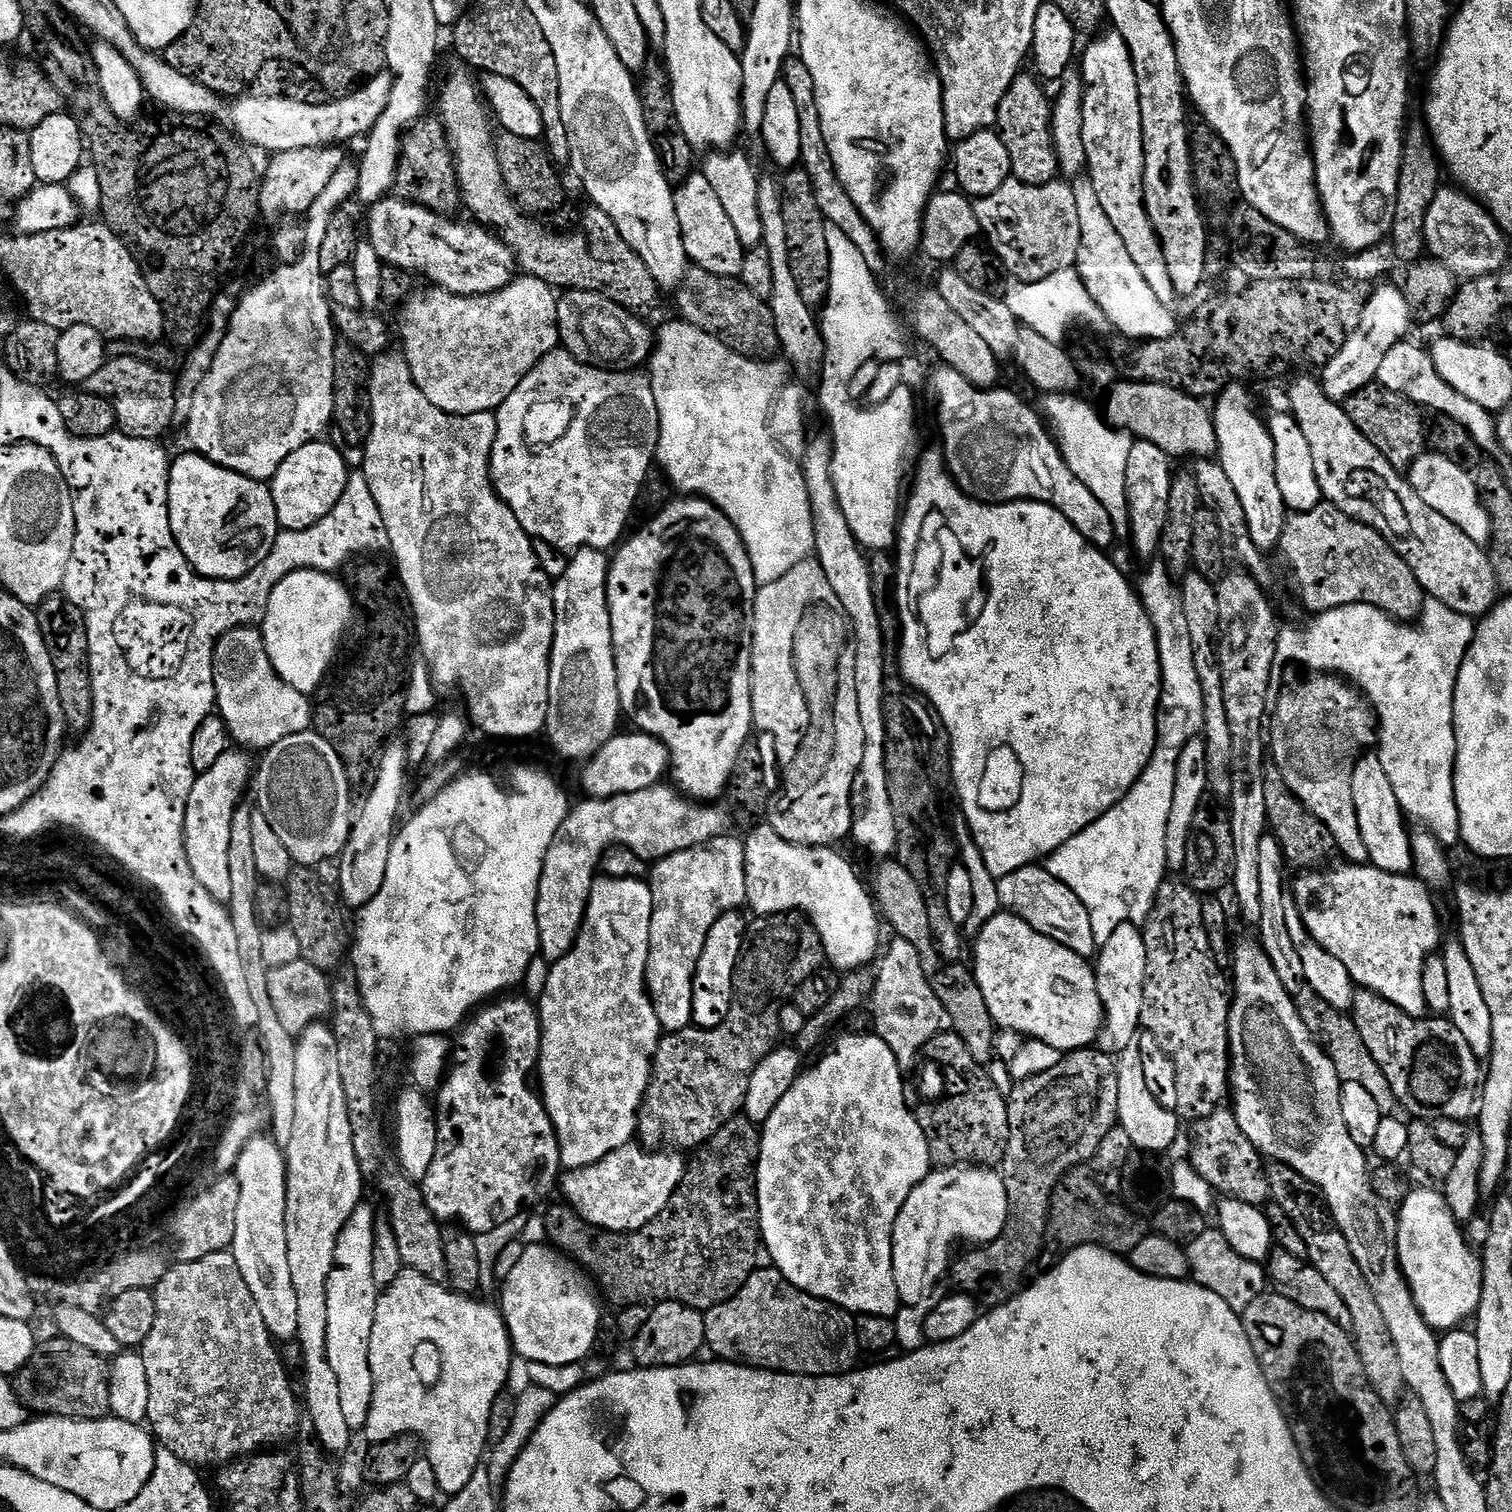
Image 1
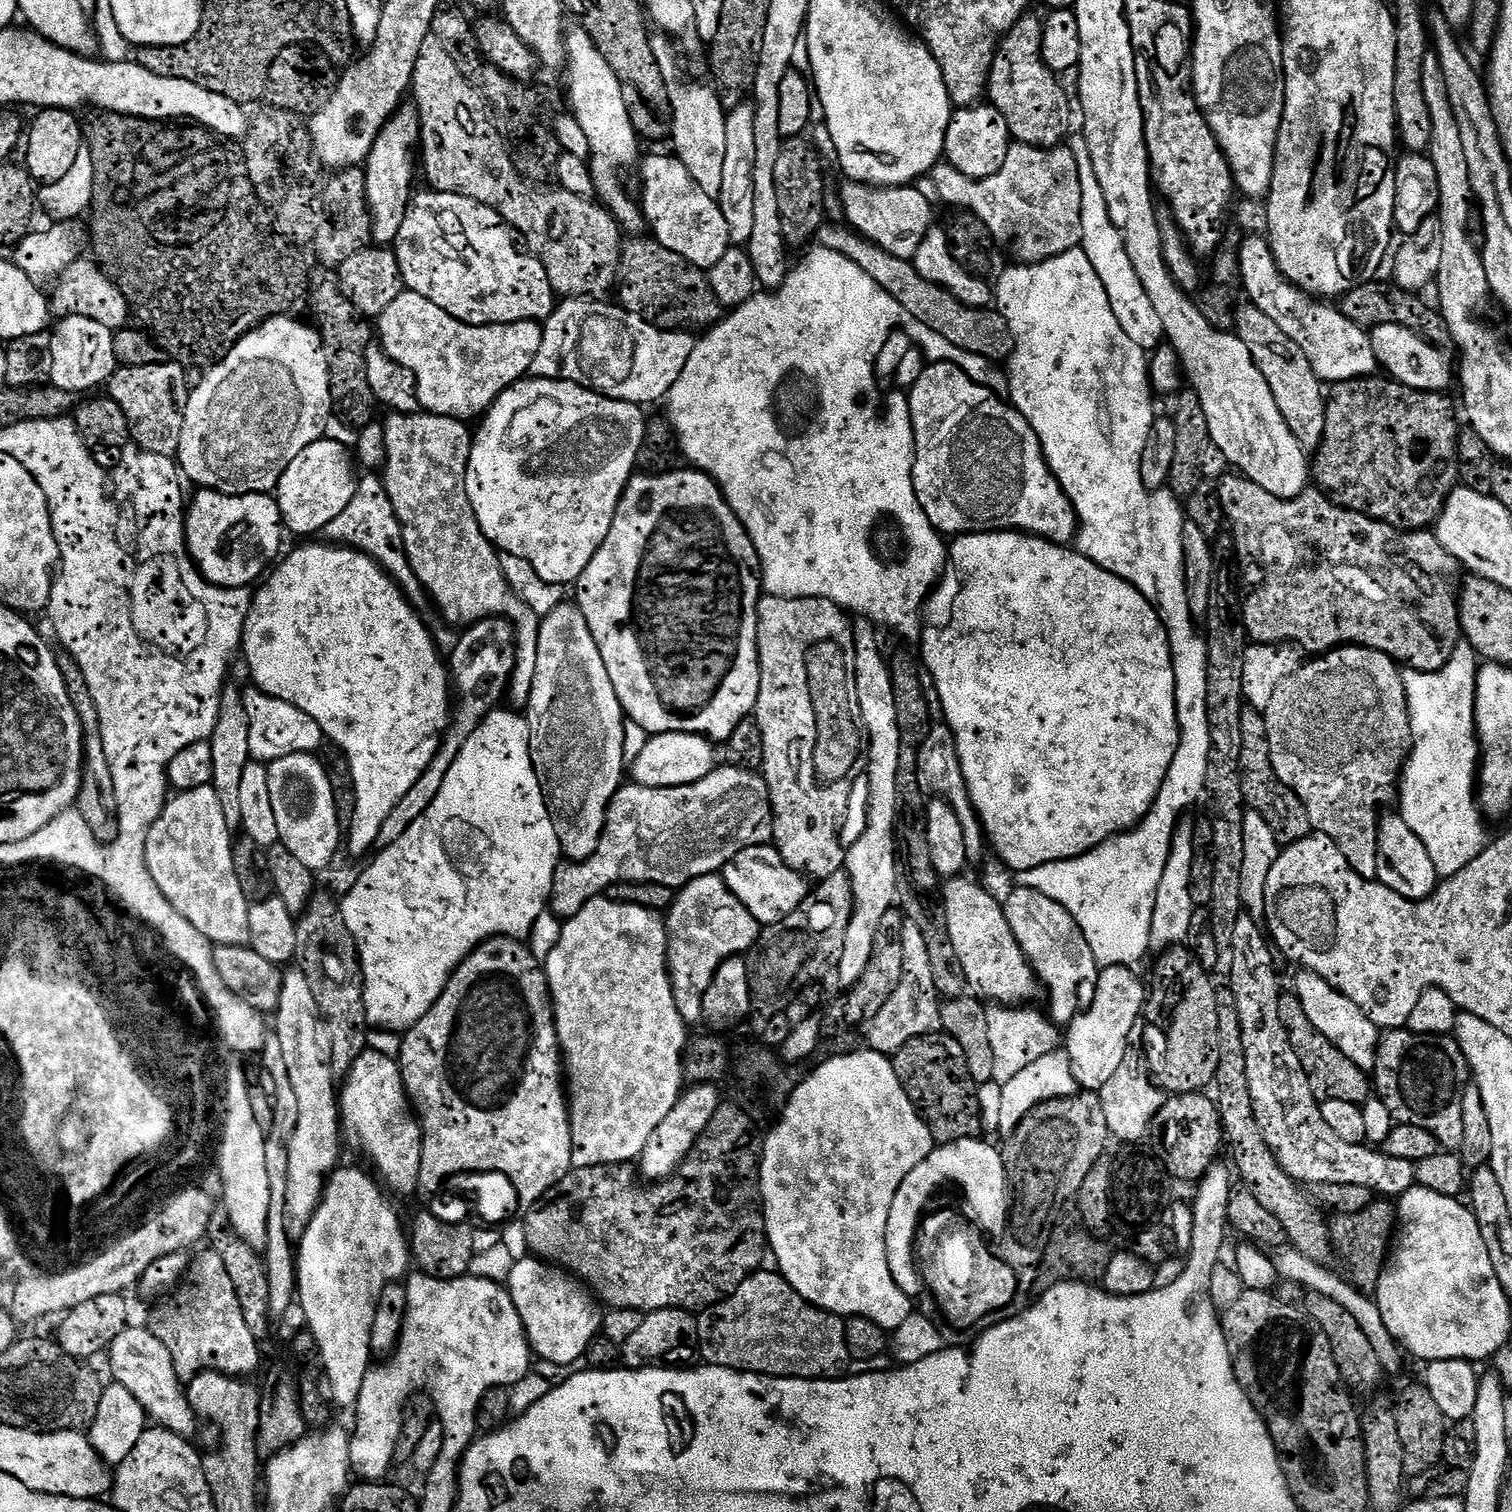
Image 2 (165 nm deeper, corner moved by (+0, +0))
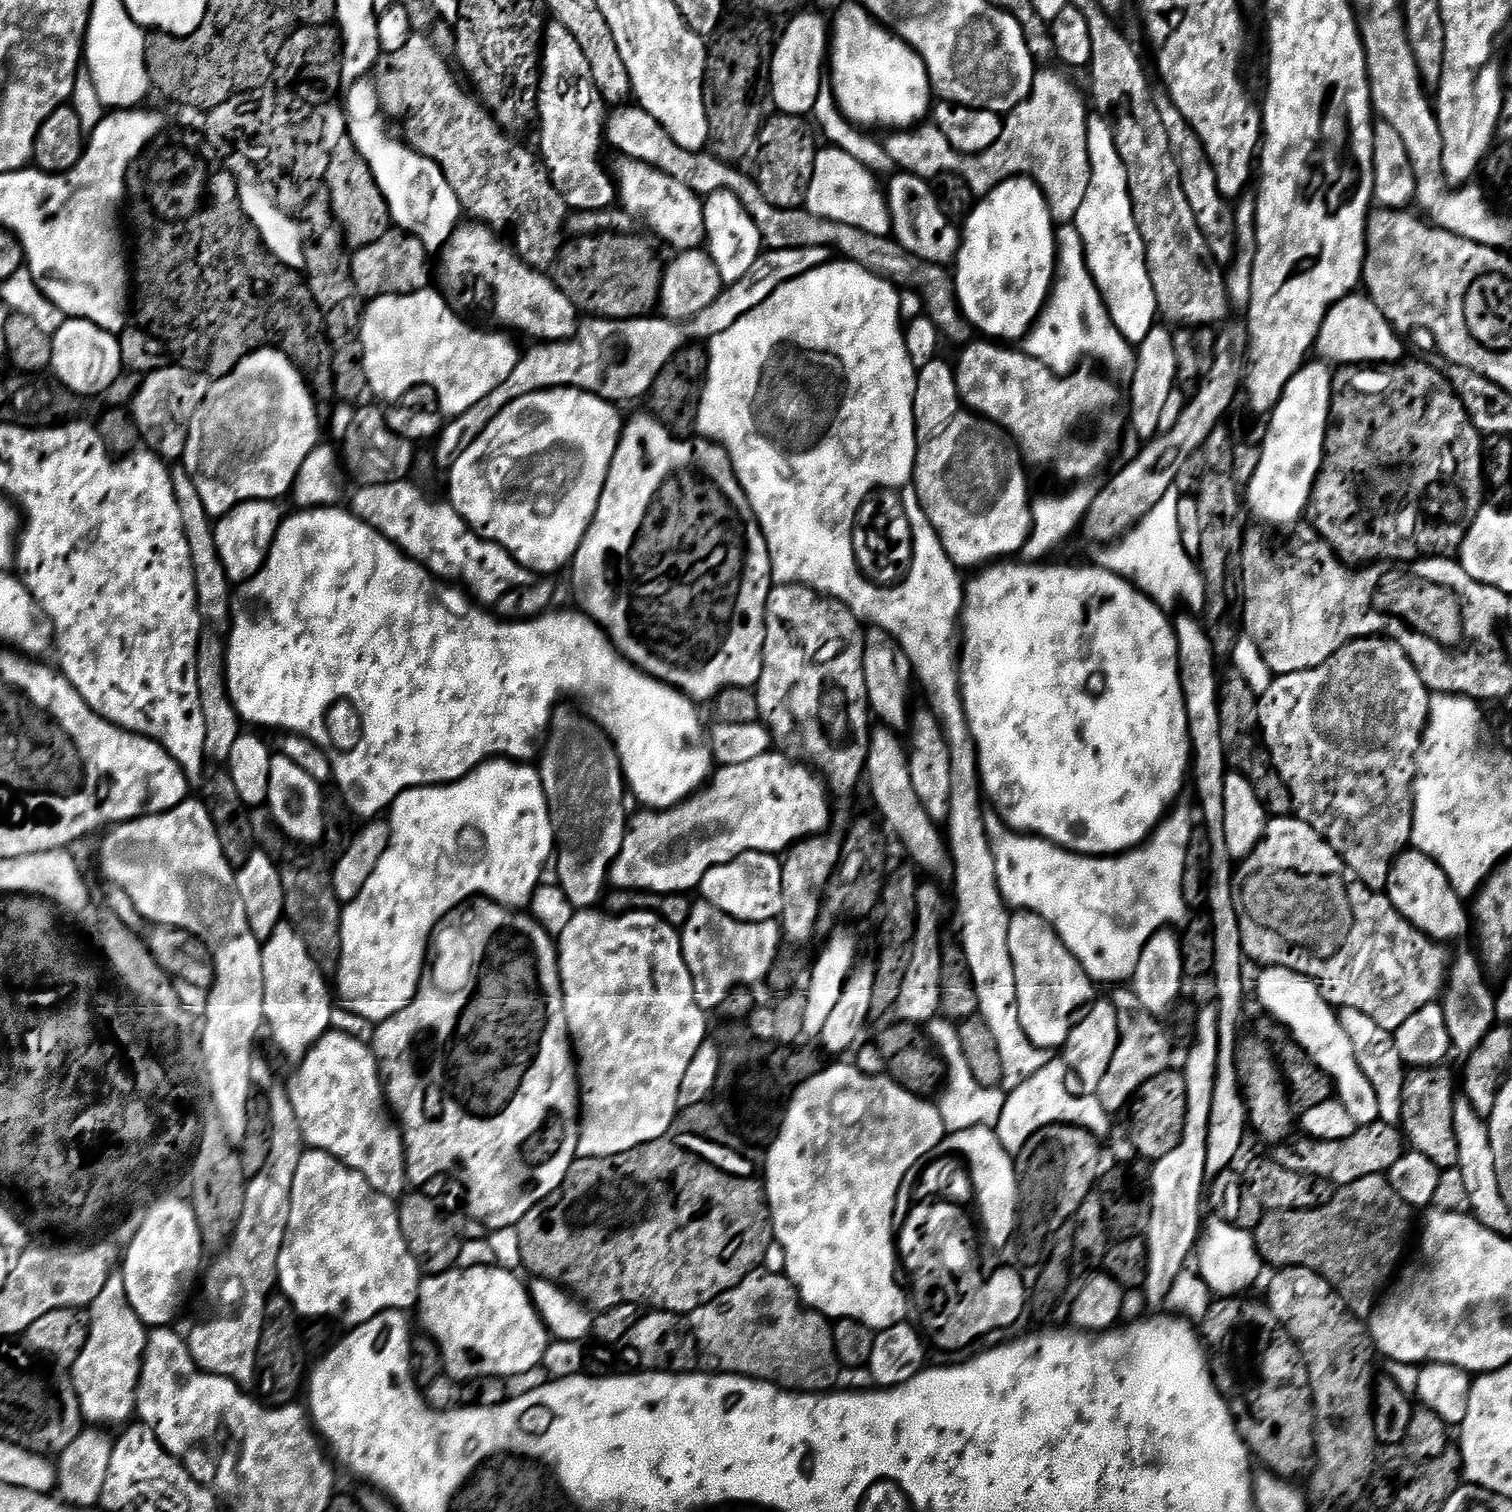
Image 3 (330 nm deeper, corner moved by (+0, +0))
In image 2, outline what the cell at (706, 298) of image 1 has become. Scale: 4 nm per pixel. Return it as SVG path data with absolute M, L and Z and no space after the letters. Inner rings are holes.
M632 238L620 249L620 270L618 273L618 303L630 314L650 322L656 328L669 330L707 330L722 319L722 305L710 286L705 269L696 268L682 254L666 250L655 238Z

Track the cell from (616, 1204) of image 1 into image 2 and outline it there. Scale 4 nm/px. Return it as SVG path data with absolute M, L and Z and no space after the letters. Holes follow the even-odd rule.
M696 1086L693 1092L685 1091L680 1101L662 1118L658 1130L650 1134L650 1142L642 1149L638 1157L638 1172L645 1181L659 1182L672 1175L682 1161L690 1154L696 1145L696 1139L704 1133L710 1118L720 1108L722 1097L716 1086Z

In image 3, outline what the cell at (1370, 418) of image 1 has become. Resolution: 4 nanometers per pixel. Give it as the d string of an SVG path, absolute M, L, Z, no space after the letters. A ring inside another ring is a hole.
M1409 359L1387 366L1344 366L1332 377L1332 405L1328 415L1328 433L1324 443L1324 457L1320 473L1308 499L1307 519L1317 534L1332 547L1333 552L1349 566L1372 566L1375 560L1384 562L1415 562L1425 558L1448 558L1459 553L1462 542L1485 503L1484 445L1482 433L1470 422L1456 391L1450 386L1443 371L1428 364Z

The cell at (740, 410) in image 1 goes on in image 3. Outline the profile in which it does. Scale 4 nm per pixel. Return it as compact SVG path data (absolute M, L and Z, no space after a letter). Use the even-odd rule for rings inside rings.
M843 258L833 259L827 264L818 266L790 282L786 286L778 286L762 306L754 306L750 314L738 318L730 330L722 330L713 340L707 341L706 351L708 363L704 377L704 391L700 394L700 409L696 412L695 431L705 440L711 440L721 445L728 453L732 469L736 472L738 482L750 502L752 512L760 523L762 534L766 538L766 546L772 563L772 578L776 584L803 584L805 588L812 588L827 596L829 600L838 600L845 604L852 613L865 625L881 628L898 642L898 646L910 658L913 677L924 687L928 695L927 707L938 718L942 726L942 734L946 738L946 746L950 750L950 802L948 803L948 818L946 821L946 843L950 853L950 880L956 883L956 912L960 915L960 937L958 943L966 954L966 962L970 966L970 974L974 978L974 986L978 990L978 1006L980 1019L990 1026L990 1034L994 1034L994 1043L998 1045L998 1054L1002 1058L1002 1085L1005 1093L1012 1092L1026 1082L1028 1078L1038 1073L1054 1058L1051 1048L1034 1046L1022 1030L1018 1022L1018 1008L1016 1002L1016 983L1014 982L1013 962L1010 958L1010 909L1005 904L1000 891L998 880L994 874L994 856L990 850L984 813L986 804L982 797L980 782L980 763L978 750L974 742L974 734L970 730L970 722L966 718L964 709L964 695L960 693L960 654L962 651L962 613L964 611L965 581L960 581L961 569L948 557L942 542L934 534L927 534L920 540L920 530L925 527L924 513L918 507L916 486L913 483L912 472L916 468L916 415L914 414L914 394L916 393L917 368L910 362L910 354L906 354L904 328L900 319L900 292L895 284L884 280L881 276L870 274L862 266L852 260Z

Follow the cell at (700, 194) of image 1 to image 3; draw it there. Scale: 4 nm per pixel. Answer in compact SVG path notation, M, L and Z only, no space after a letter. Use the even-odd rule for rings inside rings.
M617 155L615 159L612 166L610 164L610 168L614 173L619 207L633 218L641 216L656 231L657 238L665 240L670 247L676 248L677 253L699 249L706 240L704 235L704 200L686 186L682 186L682 182L670 178L668 174L662 174L657 168L651 168L646 162L638 162L634 158L622 155Z

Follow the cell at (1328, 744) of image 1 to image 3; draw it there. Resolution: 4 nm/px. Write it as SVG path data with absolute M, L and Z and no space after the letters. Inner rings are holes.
M1365 638L1351 640L1342 650L1338 650L1322 666L1314 666L1310 670L1302 670L1298 674L1276 676L1271 686L1258 697L1258 718L1260 719L1260 735L1272 767L1280 775L1280 780L1288 788L1292 796L1292 806L1297 820L1309 824L1332 849L1337 852L1344 864L1354 870L1354 874L1367 888L1373 892L1384 892L1388 886L1390 870L1394 862L1412 842L1412 788L1416 784L1416 765L1420 762L1420 753L1424 742L1424 731L1428 725L1428 702L1430 690L1422 682L1416 667L1410 662L1406 650L1396 641L1387 638Z

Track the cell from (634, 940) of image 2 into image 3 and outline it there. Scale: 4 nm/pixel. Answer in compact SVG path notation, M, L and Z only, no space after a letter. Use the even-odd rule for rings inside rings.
M580 910L569 918L569 924L558 937L558 955L568 1038L578 1065L580 1086L580 1137L576 1151L577 1157L606 1158L614 1154L622 1154L626 1150L634 1150L634 1146L642 1146L646 1142L654 1142L662 1138L662 1134L670 1130L670 1126L678 1115L678 1089L682 1086L682 1077L686 1075L694 1054L698 1054L698 1046L706 1043L710 1036L708 1020L704 1017L705 1009L700 1008L694 998L694 982L690 978L690 970L682 954L680 932L667 924L661 916L655 916L652 912L609 914L604 910Z

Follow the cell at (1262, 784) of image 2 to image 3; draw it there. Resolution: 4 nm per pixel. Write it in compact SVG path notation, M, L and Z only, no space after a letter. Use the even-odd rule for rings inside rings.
M1229 670L1225 676L1223 673L1220 680L1218 718L1220 719L1222 746L1228 758L1229 769L1242 774L1242 778L1246 778L1246 782L1250 782L1250 786L1254 786L1254 794L1258 794L1269 817L1289 815L1293 811L1292 796L1289 794L1287 786L1280 780L1280 775L1272 767L1268 750L1260 735L1258 697L1242 674L1235 670Z

